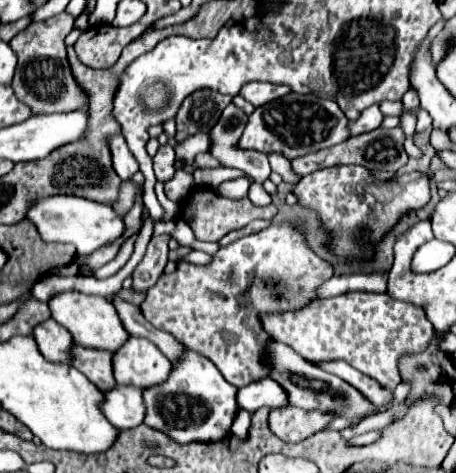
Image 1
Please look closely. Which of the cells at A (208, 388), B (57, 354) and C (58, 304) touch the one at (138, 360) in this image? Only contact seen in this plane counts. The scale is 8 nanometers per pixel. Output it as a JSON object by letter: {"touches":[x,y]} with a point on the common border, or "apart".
{"A":{"touches":[161,383]},"B":"apart","C":{"touches":[123,345]}}

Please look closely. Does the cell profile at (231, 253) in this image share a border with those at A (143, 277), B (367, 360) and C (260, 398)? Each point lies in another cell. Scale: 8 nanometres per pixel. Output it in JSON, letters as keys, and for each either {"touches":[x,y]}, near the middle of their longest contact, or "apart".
{"A":{"touches":[156,281]},"B":{"touches":[281,312]},"C":{"touches":[254,382]}}

